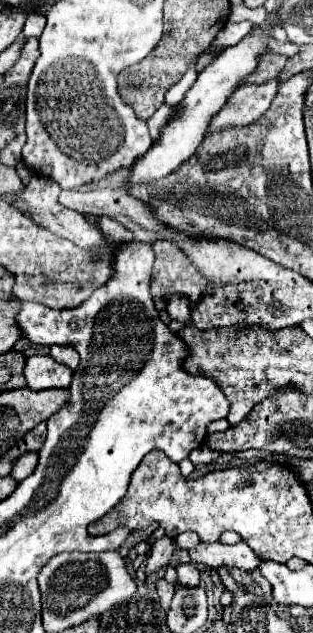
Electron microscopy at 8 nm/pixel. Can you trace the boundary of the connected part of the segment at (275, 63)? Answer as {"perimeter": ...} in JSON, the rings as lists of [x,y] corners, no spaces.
{"perimeter":[[[273,53],[263,55],[257,71],[253,71],[253,75],[249,75],[243,83],[265,83],[269,79],[275,79],[283,69],[285,61],[287,61],[285,55],[273,55]]]}

